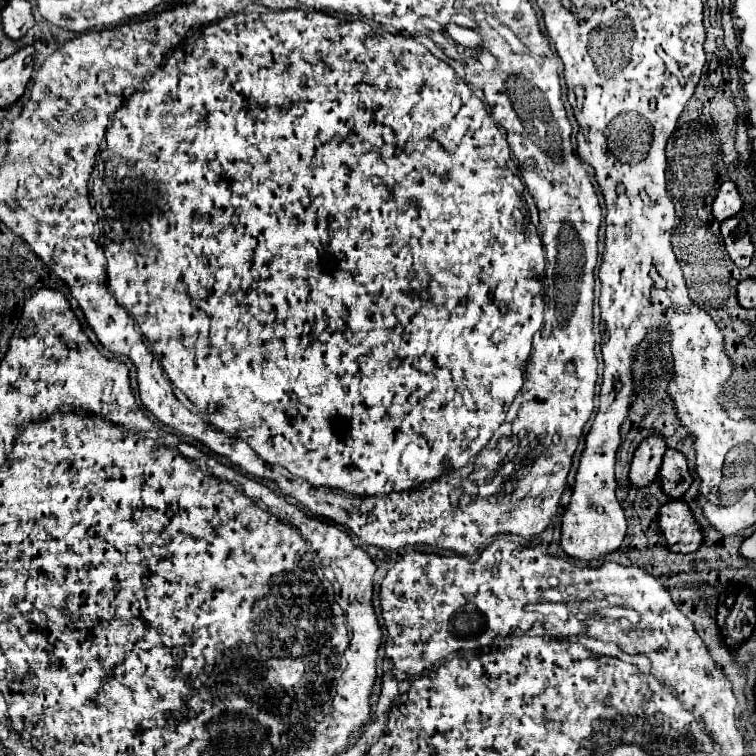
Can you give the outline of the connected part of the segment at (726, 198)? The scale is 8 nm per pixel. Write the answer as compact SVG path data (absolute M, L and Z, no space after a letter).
M723 182L719 188L719 194L713 202L713 216L717 220L725 220L729 216L737 216L743 210L743 196L737 190L735 182Z

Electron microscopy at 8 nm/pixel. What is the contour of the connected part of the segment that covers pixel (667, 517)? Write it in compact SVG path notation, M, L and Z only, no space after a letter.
M683 498L669 500L661 506L659 526L673 552L695 552L703 544L703 530Z

